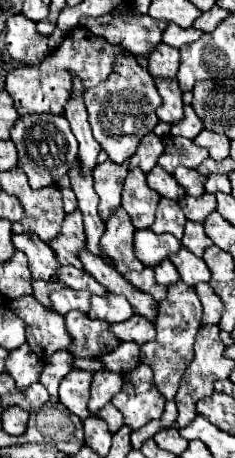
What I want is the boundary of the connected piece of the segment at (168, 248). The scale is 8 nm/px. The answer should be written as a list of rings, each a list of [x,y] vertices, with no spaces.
[[[149,228],[135,232],[135,256],[145,266],[155,266],[157,262],[165,260],[169,254],[181,248],[181,242],[173,234],[155,234]]]

